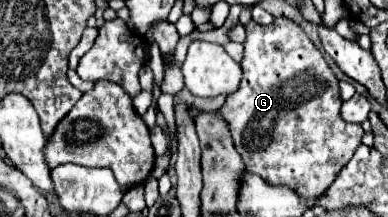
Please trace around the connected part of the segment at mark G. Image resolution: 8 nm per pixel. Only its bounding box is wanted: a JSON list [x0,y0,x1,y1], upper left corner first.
[219,18,365,200]

